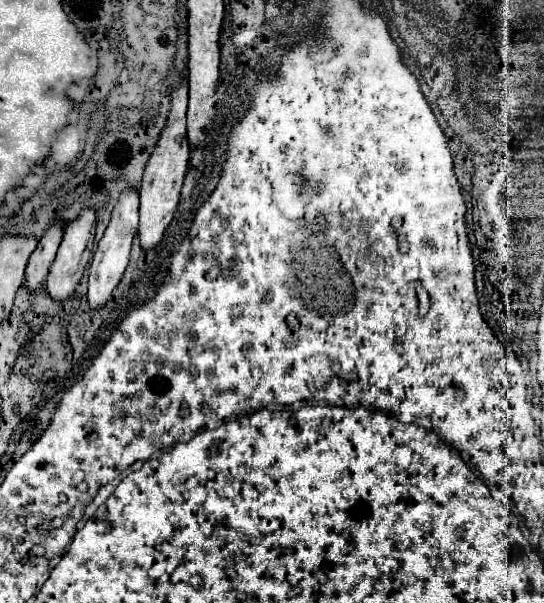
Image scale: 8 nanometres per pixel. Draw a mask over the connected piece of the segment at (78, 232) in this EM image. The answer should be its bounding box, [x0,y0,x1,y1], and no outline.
[47,209,95,305]

